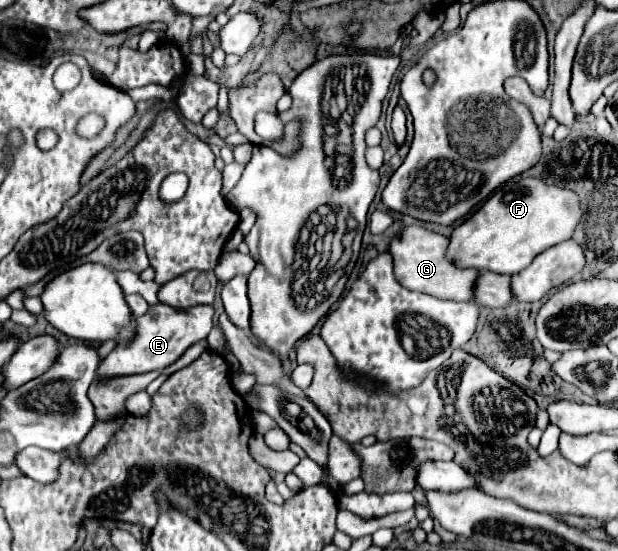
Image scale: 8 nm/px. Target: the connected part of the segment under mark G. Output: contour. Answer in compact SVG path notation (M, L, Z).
M409 226L401 232L401 238L391 242L389 252L393 254L395 260L395 278L399 280L399 284L403 284L407 290L417 290L417 292L425 292L425 294L433 294L433 296L441 296L441 298L449 298L449 300L473 300L475 296L475 280L479 278L479 270L471 270L471 268L457 268L455 264L451 264L451 260L447 260L445 252L447 252L447 244L449 238L443 234L435 234L431 230L425 230L423 226Z

